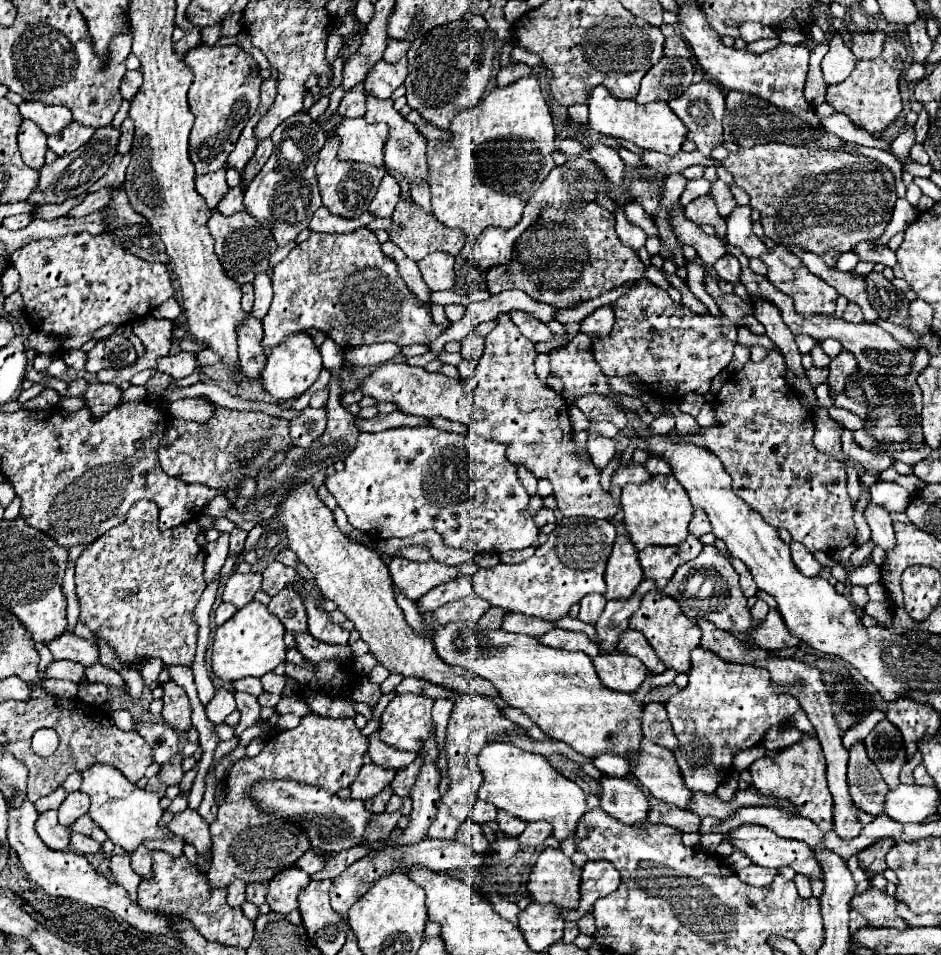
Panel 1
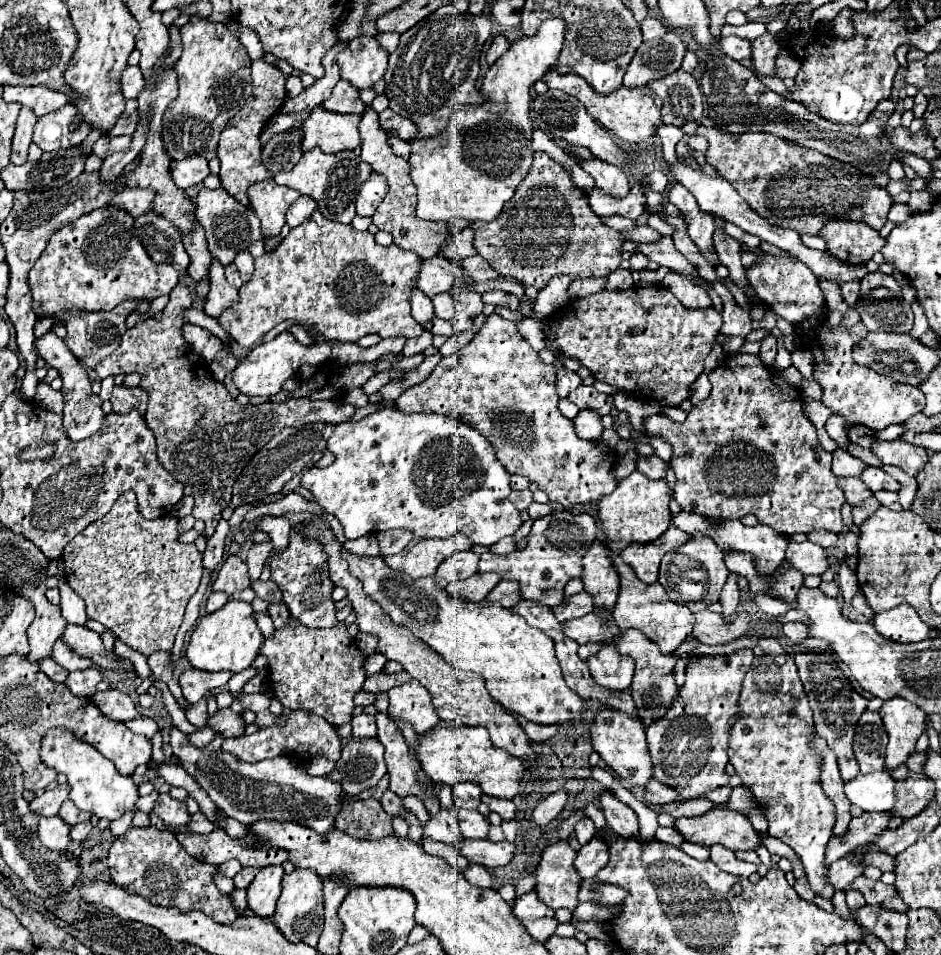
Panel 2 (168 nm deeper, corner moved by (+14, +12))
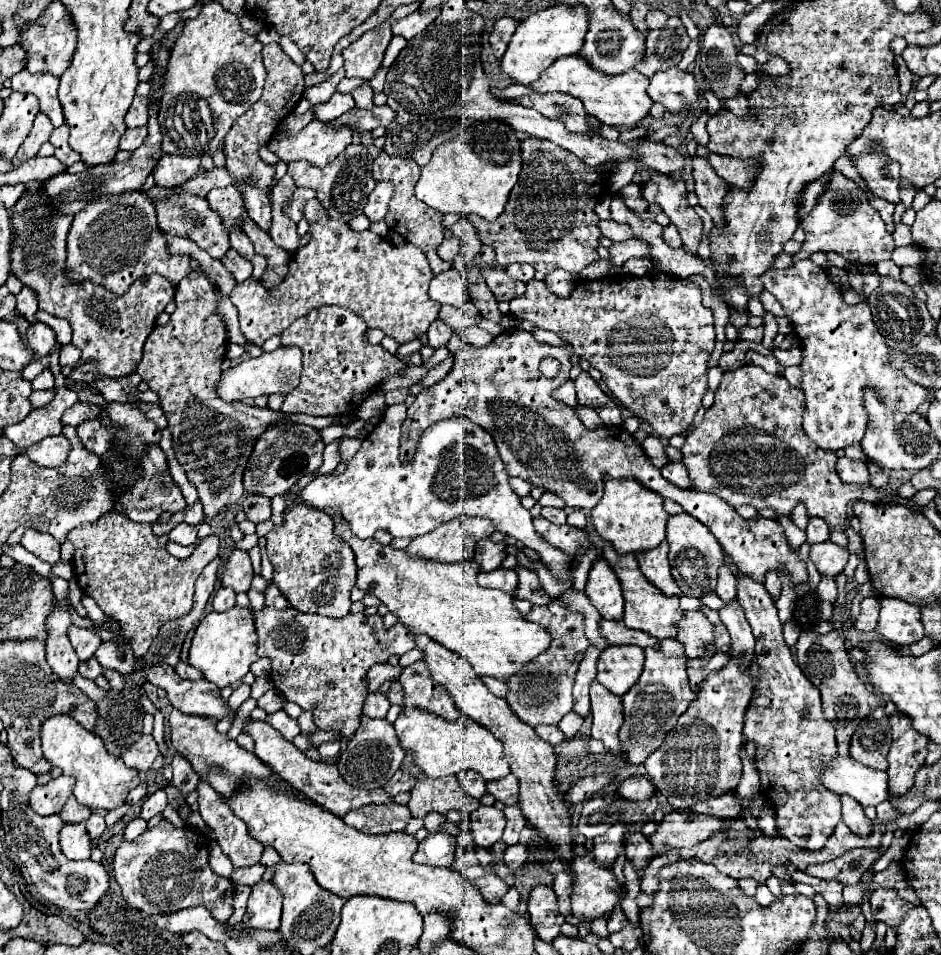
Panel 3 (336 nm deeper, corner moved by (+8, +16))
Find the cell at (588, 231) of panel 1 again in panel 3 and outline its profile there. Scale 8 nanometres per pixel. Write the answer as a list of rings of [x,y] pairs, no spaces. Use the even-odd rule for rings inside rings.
[[[535,136],[521,140],[521,156],[523,172],[519,174],[519,184],[511,190],[507,208],[501,216],[487,222],[470,214],[469,220],[475,224],[481,242],[495,248],[499,266],[527,262],[543,274],[555,268],[581,272],[585,266],[599,260],[597,246],[601,232],[597,228],[599,218],[593,208],[605,194],[603,186],[609,182],[607,174],[603,174],[601,168],[583,164],[579,158],[571,156],[571,152],[551,144],[549,140]]]

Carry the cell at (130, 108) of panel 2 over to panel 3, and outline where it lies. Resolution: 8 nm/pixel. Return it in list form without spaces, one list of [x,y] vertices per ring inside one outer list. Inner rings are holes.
[[[135,96],[127,116],[125,116],[125,124],[127,128],[137,128],[137,126],[147,126],[147,96]]]

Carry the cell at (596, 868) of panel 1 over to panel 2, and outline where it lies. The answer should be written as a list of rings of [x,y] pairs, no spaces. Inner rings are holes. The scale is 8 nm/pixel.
[[[595,836],[591,842],[581,846],[581,850],[577,852],[575,870],[581,876],[581,880],[585,880],[589,876],[595,876],[607,864],[607,860],[609,860],[607,844]]]

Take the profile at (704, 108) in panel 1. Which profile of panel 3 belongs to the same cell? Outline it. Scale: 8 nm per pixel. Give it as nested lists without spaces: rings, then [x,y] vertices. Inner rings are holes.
[[[667,68],[657,72],[651,78],[647,92],[653,102],[663,104],[671,112],[677,112],[687,104],[699,102],[699,90],[695,78],[679,68]]]

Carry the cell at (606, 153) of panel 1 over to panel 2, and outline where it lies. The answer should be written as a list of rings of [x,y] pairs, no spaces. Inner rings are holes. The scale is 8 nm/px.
[[[597,158],[583,160],[581,166],[583,166],[583,170],[587,174],[591,174],[595,178],[595,186],[603,188],[605,192],[609,192],[613,196],[627,196],[631,186],[629,186],[627,176],[617,166],[605,164],[605,162],[597,160]]]

